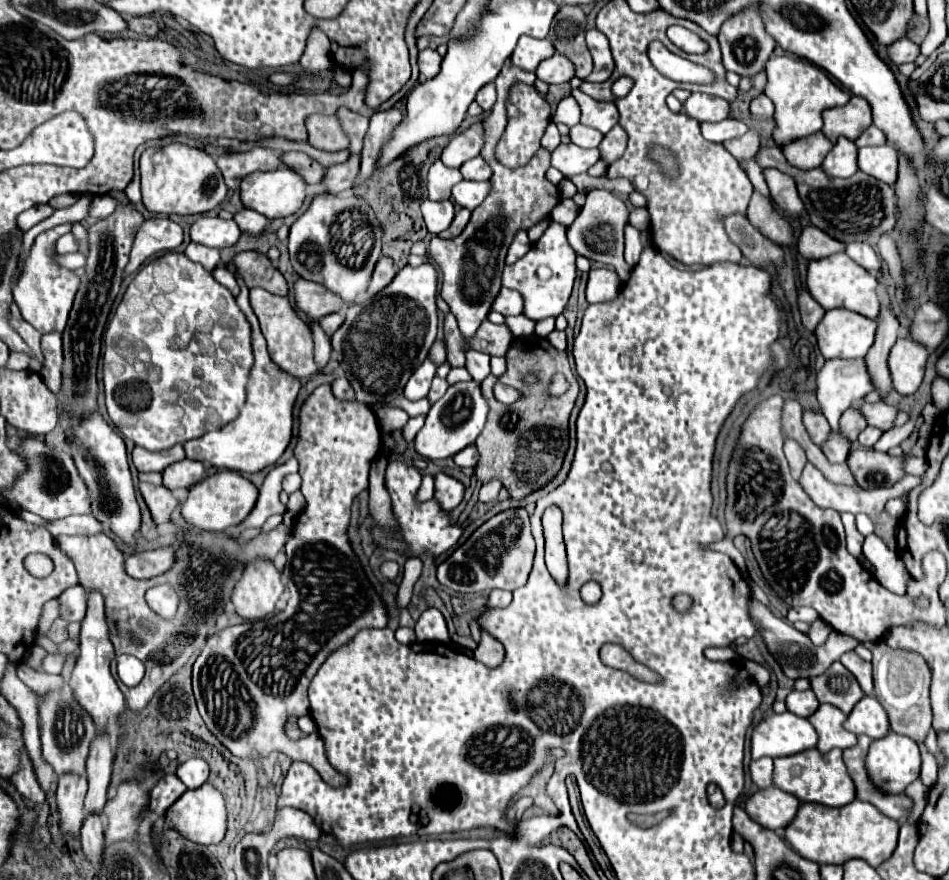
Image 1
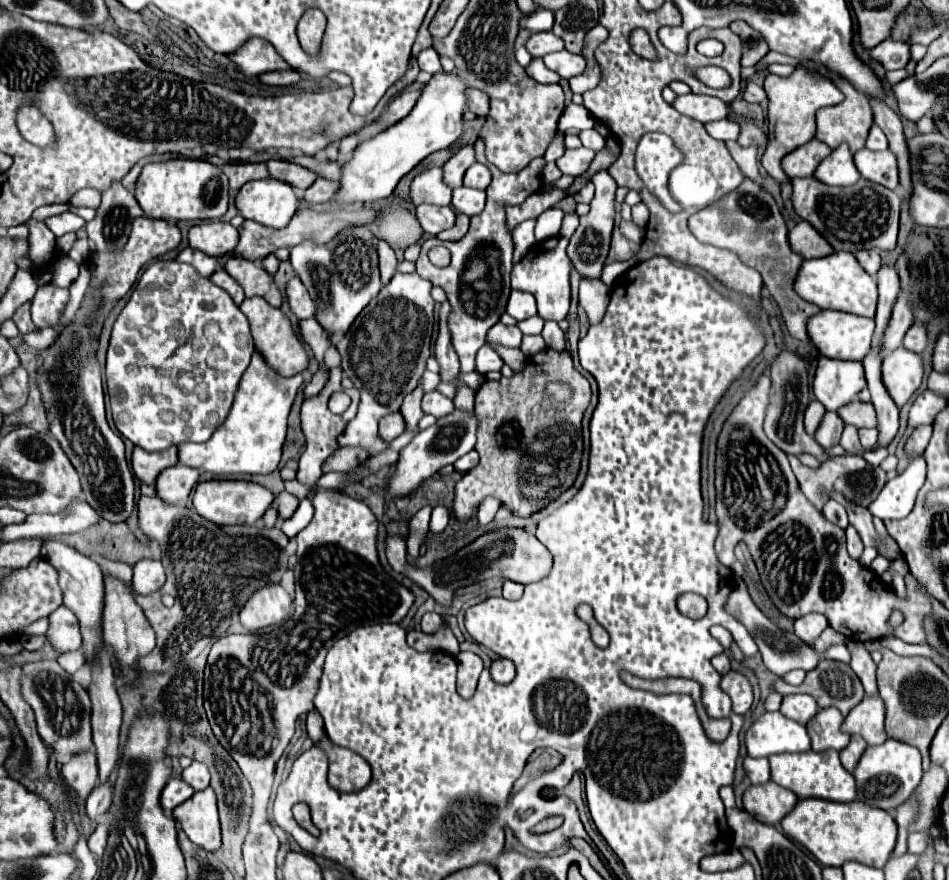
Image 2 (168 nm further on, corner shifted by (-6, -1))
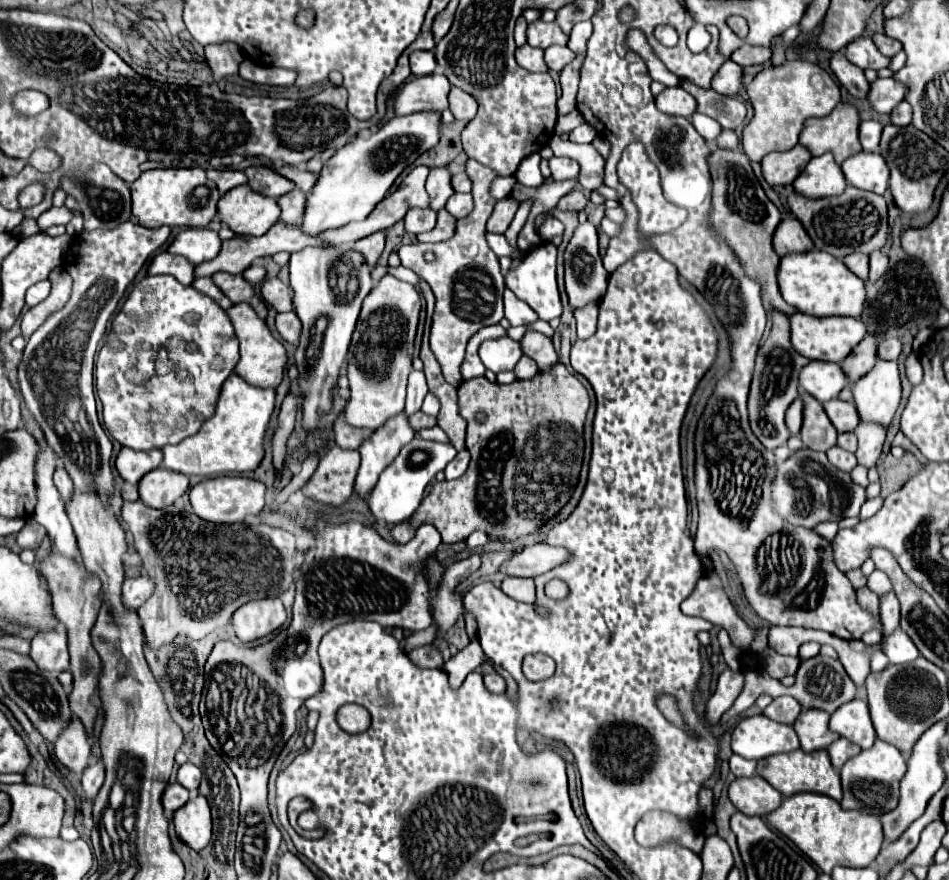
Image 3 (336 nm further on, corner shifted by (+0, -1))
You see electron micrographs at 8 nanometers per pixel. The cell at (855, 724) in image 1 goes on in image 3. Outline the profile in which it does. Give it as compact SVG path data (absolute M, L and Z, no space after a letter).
M853 699L851 703L841 705L841 709L831 715L829 729L857 743L861 749L873 747L877 739L869 717L869 705L865 699Z

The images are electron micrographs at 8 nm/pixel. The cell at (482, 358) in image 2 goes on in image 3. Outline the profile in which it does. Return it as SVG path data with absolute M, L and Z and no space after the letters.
M511 337L485 341L479 347L479 357L481 357L483 365L493 373L511 371L515 367L515 363L521 359L521 355L523 355L521 345L517 341L513 341Z

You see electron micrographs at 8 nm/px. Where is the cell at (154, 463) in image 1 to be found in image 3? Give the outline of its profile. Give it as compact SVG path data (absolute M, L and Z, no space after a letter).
M123 447L117 455L115 467L119 471L119 475L131 483L137 485L141 481L141 477L147 471L153 471L155 467L159 467L163 461L163 451L161 449L151 449L151 451L133 451L129 447Z

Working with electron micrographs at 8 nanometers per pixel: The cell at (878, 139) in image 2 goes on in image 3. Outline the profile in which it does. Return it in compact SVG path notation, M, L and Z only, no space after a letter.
M873 119L861 121L859 139L861 139L861 145L863 145L865 151L871 151L871 153L877 151L879 141L881 141L881 131L883 131L883 127L881 127L879 121L873 121Z

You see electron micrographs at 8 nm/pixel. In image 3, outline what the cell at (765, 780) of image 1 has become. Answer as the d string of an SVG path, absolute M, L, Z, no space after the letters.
M733 755L729 759L729 767L735 777L753 777L757 773L757 761L749 761L739 755Z

